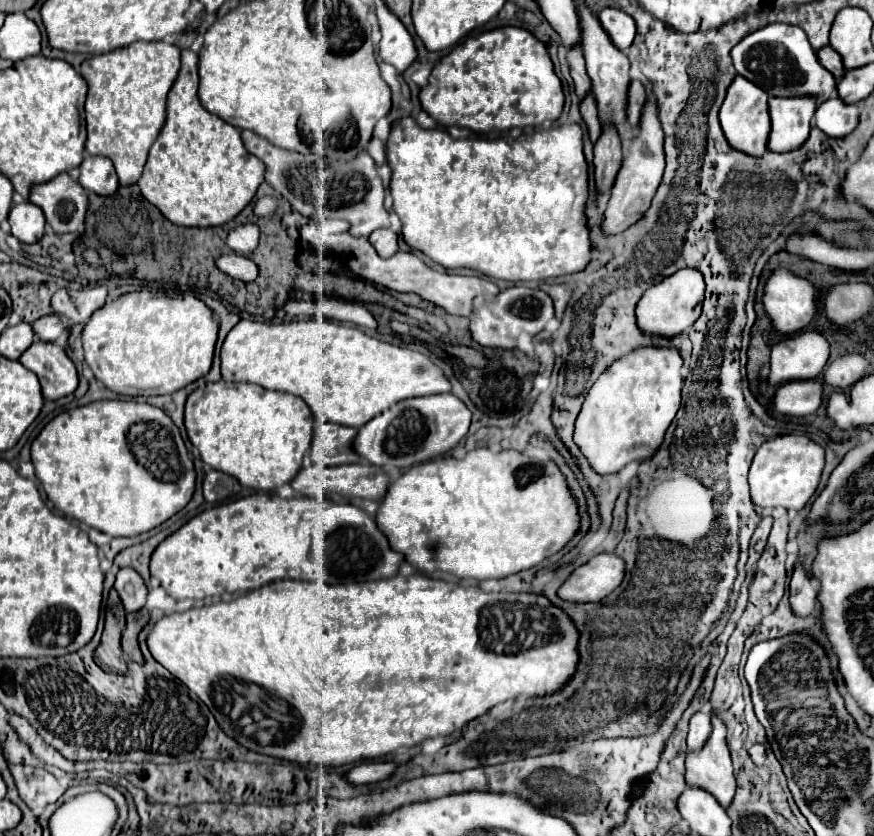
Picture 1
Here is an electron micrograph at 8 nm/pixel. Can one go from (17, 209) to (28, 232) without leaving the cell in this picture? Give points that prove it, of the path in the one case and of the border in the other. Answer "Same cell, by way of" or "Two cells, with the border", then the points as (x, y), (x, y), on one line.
Same cell, by way of (19, 221)

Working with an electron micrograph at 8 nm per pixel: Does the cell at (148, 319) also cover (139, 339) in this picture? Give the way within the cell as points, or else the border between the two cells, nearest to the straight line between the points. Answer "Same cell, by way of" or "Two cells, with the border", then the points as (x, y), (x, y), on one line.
Same cell, by way of (153, 334)

